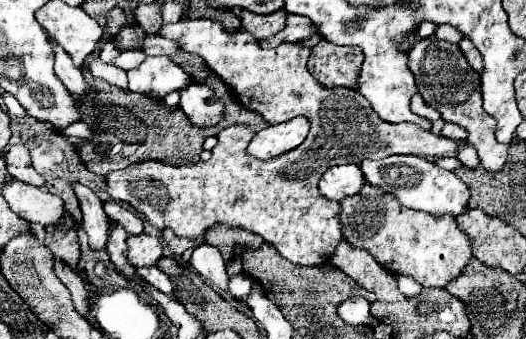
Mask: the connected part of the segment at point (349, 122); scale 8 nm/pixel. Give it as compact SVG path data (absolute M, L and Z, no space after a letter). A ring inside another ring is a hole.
M211 18L165 24L161 32L165 38L177 40L181 50L199 54L209 62L209 68L235 92L243 108L259 114L269 124L305 116L311 128L301 146L271 160L257 160L245 152L253 136L249 128L229 126L217 136L219 144L211 150L207 162L199 160L171 166L163 160L143 160L109 172L105 176L105 192L113 200L123 200L133 206L159 230L171 228L179 238L205 244L205 232L217 224L243 228L259 234L267 244L273 244L289 262L319 266L331 260L333 250L343 238L343 226L339 222L341 204L329 202L317 190L321 170L333 164L357 164L361 158L385 158L391 154L455 156L455 140L433 136L429 130L425 132L409 122L383 122L357 90L321 86L307 70L311 48L301 42L265 50L251 34L231 34ZM295 62L305 62L305 66L295 66Z

